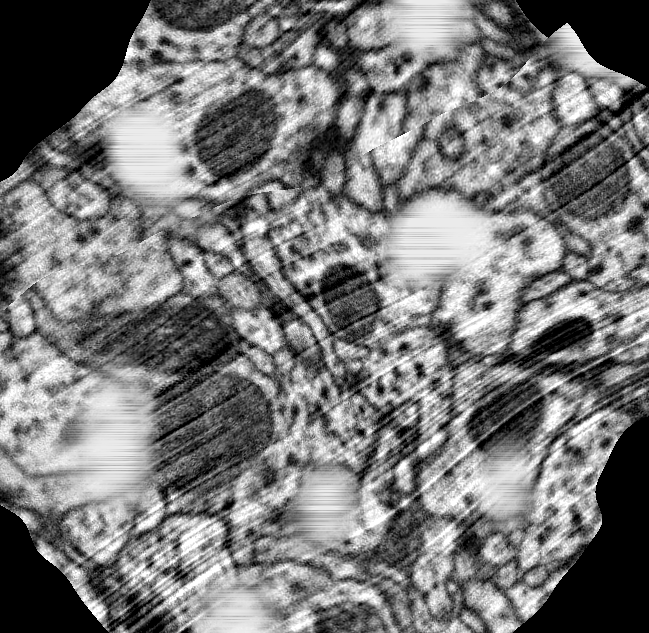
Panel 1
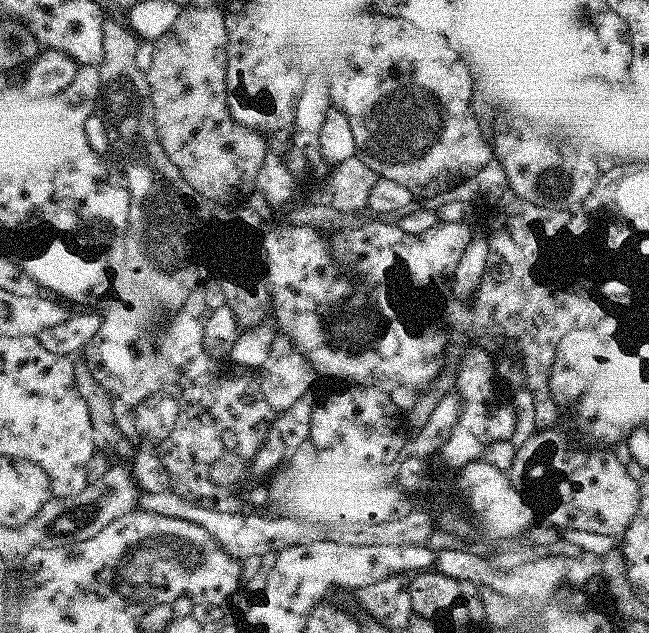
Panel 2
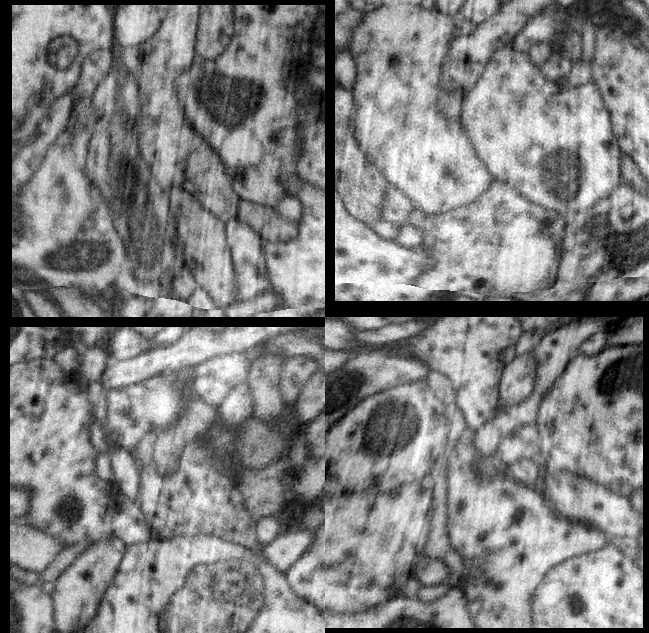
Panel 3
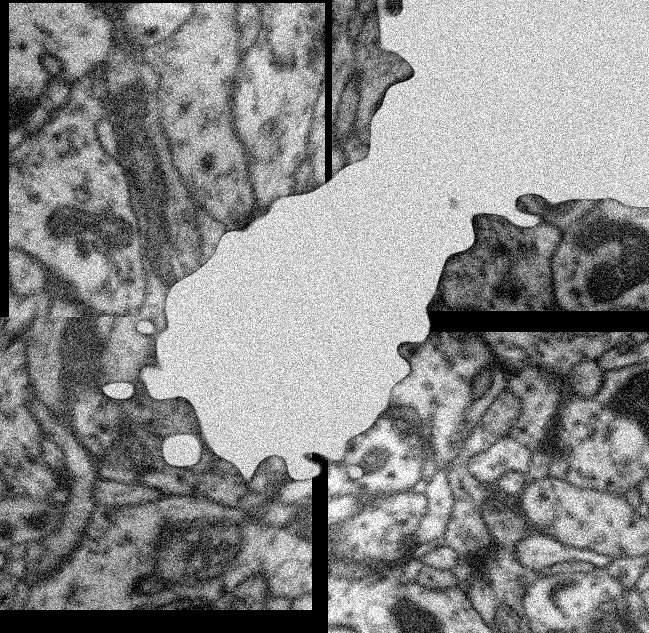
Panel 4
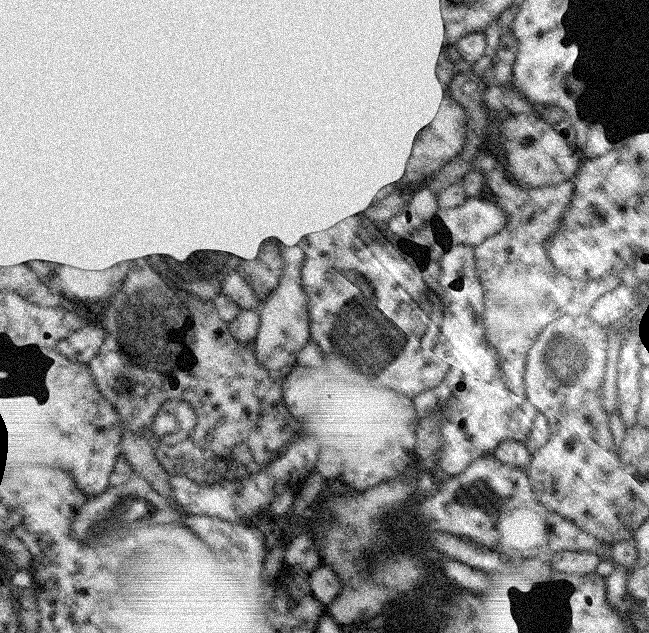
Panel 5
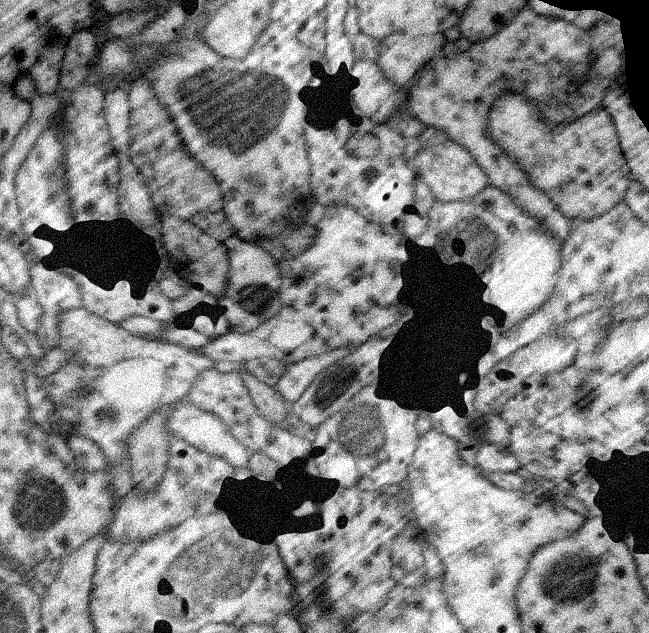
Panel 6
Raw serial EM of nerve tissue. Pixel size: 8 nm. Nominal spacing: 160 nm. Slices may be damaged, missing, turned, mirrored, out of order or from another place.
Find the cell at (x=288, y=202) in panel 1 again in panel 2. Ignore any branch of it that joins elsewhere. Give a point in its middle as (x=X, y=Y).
(x=388, y=196)

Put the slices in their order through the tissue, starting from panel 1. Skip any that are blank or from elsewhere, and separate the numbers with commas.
1, 5, 2, 4, 3, 6

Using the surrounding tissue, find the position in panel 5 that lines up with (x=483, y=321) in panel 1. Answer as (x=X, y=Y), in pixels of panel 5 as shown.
(x=453, y=429)

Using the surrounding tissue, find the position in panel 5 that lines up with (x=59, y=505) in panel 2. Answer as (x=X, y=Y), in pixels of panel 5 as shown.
(x=75, y=516)

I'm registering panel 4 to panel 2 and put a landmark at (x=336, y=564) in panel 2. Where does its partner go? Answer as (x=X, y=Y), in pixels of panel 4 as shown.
(x=346, y=562)

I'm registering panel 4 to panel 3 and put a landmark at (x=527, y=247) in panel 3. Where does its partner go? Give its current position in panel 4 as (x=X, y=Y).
(x=523, y=255)

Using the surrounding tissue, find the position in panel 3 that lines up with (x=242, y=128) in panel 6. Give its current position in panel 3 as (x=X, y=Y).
(x=233, y=115)

